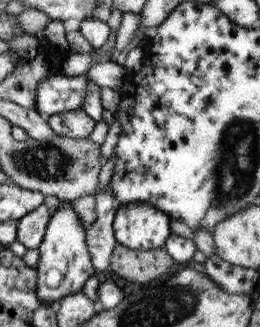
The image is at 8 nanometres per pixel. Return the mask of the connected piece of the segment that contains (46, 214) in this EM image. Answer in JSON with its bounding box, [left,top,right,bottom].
[17,203,52,249]

